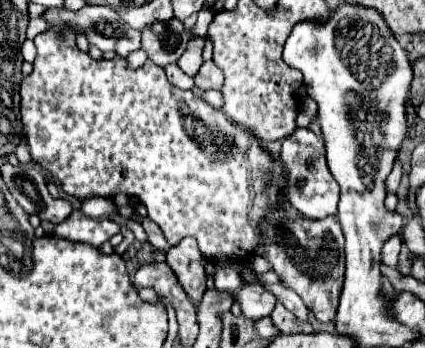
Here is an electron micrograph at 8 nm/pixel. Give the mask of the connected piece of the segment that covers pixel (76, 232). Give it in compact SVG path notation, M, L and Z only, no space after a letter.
M73 211L65 221L55 227L55 235L59 239L67 239L73 243L89 243L93 247L103 245L113 235L117 235L121 227L107 219L87 219L81 211Z

